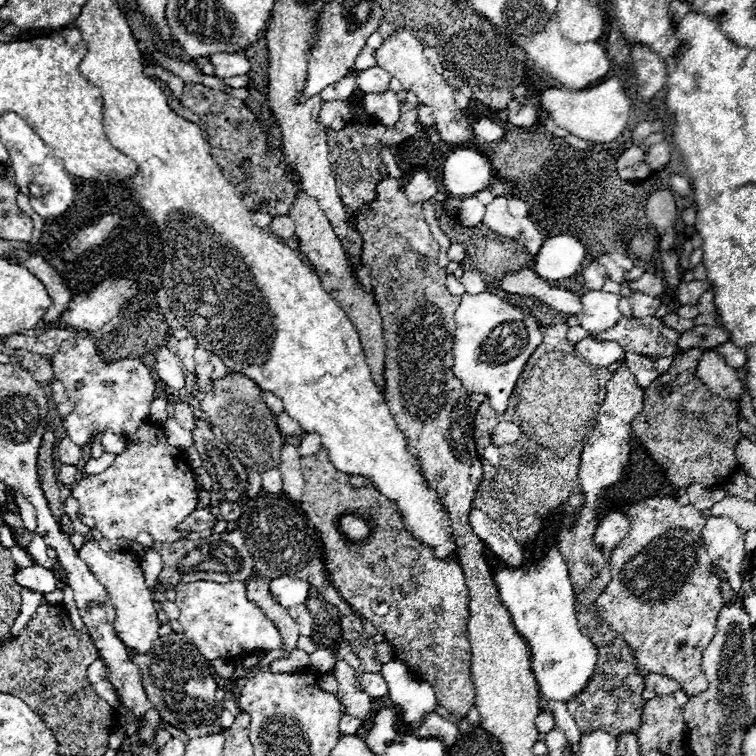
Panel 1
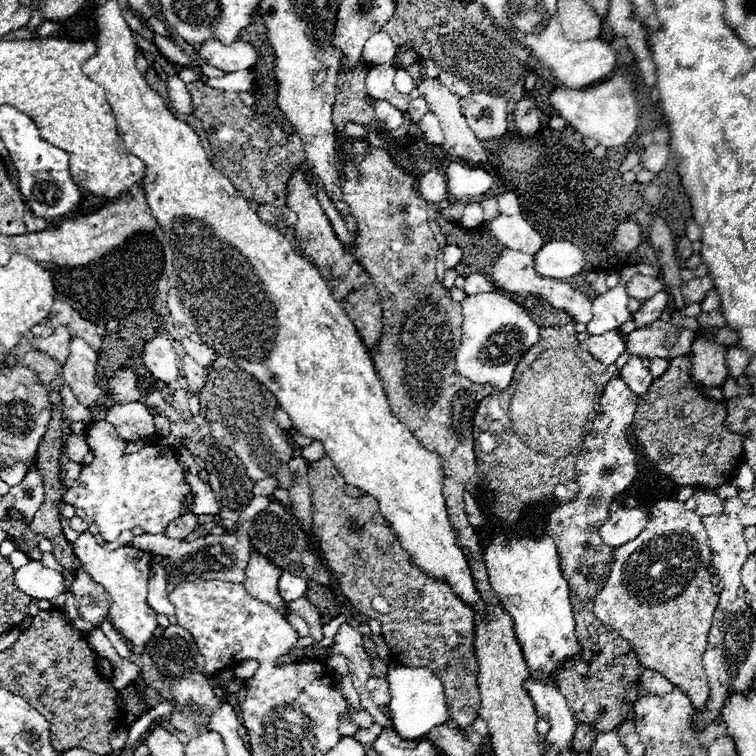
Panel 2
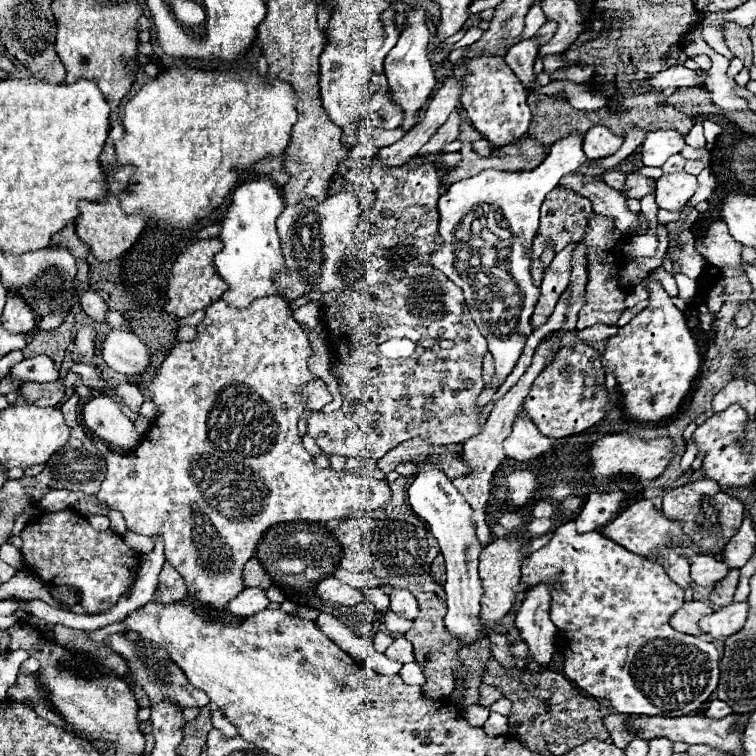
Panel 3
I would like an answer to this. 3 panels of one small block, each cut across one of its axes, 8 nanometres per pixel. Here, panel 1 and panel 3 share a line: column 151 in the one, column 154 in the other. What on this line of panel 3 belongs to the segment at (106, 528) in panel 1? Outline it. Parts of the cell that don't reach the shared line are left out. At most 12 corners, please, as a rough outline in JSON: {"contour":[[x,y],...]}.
{"contour":[[218,300],[96,498],[224,608],[270,526],[386,506],[296,426],[308,336]]}

